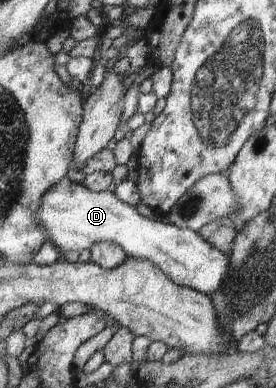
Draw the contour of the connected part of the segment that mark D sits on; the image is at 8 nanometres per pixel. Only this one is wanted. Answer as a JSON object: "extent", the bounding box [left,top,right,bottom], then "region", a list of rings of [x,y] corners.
{"extent":[37,176,229,295],"region":[[[67,176],[43,194],[37,220],[48,234],[48,240],[61,253],[68,250],[80,253],[97,242],[115,242],[128,257],[143,258],[157,266],[175,284],[206,295],[217,292],[227,277],[229,256],[203,240],[198,232],[179,228],[173,223],[149,220],[136,207],[119,200],[115,193],[93,192],[83,184],[72,182]]]}

